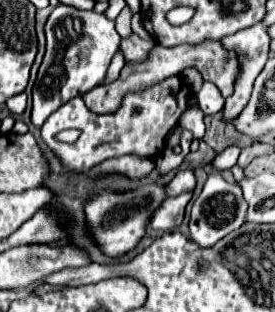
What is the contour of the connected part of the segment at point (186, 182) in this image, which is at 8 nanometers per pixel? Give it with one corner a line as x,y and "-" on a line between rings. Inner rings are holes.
179,169
175,173
175,177
165,185
165,195
167,197
177,197
181,193
193,191
195,187
195,175
191,169

